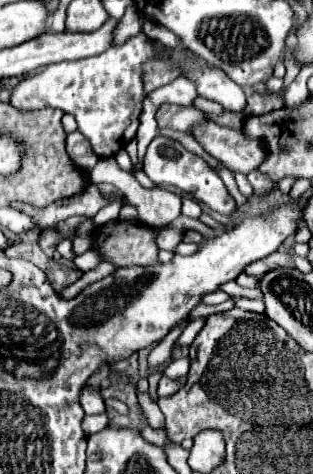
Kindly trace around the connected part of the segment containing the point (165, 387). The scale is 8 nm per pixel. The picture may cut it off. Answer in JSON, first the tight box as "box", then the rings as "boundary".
{"box":[158,376,186,396],"boundary":[[[162,376],[162,378],[160,378],[160,384],[158,384],[158,396],[170,396],[170,394],[174,394],[176,390],[180,390],[184,384],[186,384],[186,376],[178,378],[176,384],[174,384],[174,380],[170,380],[168,376]]]}

